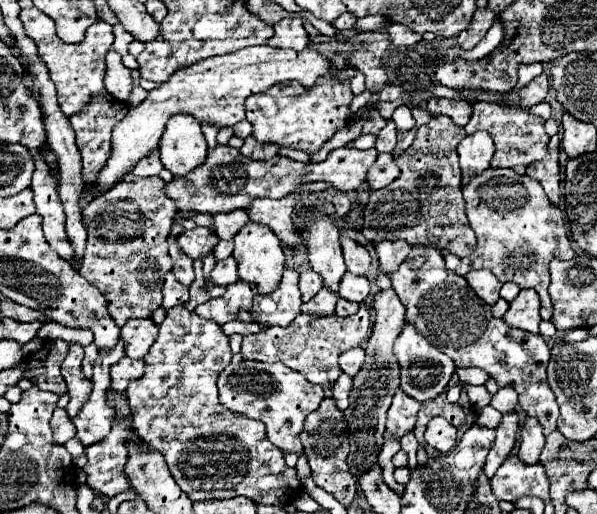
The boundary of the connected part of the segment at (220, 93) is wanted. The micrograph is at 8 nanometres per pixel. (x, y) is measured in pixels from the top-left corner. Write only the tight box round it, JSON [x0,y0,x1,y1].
[84,45,330,197]

